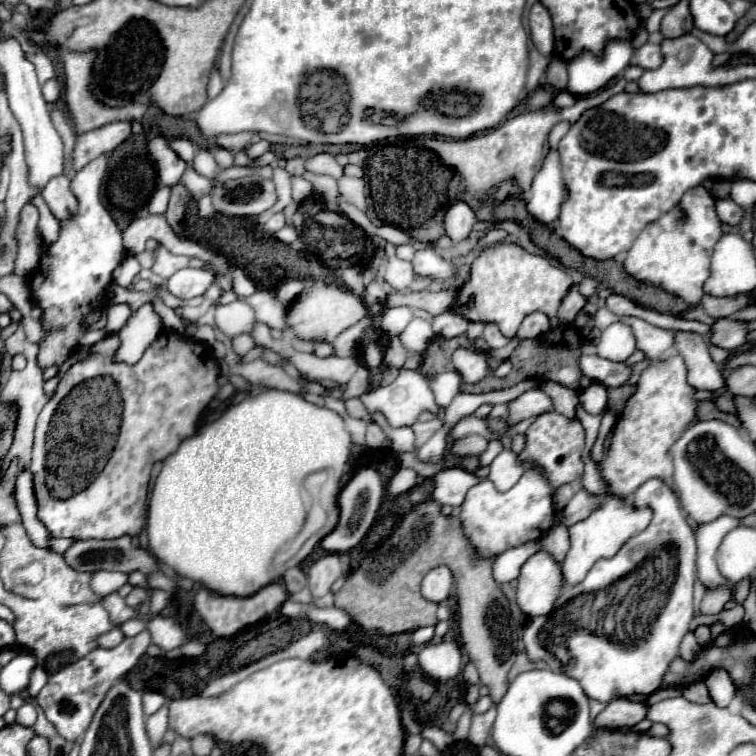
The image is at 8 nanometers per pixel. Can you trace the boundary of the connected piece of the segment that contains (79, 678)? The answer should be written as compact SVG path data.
M144 630L138 636L124 638L124 642L118 644L116 648L110 648L110 650L94 648L84 658L78 658L76 662L60 668L48 678L48 684L40 690L36 700L38 700L38 706L46 712L46 718L56 726L58 734L64 740L72 744L82 742L82 736L88 730L94 712L98 710L110 686L136 666L140 656L146 652L148 644L150 644L150 634L148 630Z

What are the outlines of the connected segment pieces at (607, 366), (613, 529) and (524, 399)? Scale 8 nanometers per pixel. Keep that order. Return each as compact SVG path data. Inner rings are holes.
M584 354L580 358L580 368L588 378L602 382L608 388L618 388L618 386L626 384L626 380L632 376L630 364L610 362L610 360L596 356L596 354Z
M578 403L576 407L576 415L582 423L585 430L585 446L582 450L582 462L584 462L584 474L582 478L578 480L578 484L590 492L590 494L598 494L602 496L602 502L600 506L584 520L576 522L572 528L570 528L570 550L566 554L566 560L562 562L562 574L564 574L564 586L574 586L578 584L586 574L588 570L592 568L592 564L600 558L612 558L632 536L640 534L652 520L652 510L648 506L644 508L638 508L630 502L630 498L624 498L624 496L616 496L616 494L610 494L610 488L608 488L608 482L602 478L602 468L600 468L600 462L596 462L590 454L592 446L594 446L602 419L602 413L598 415L591 415L586 412L581 403Z
M538 388L528 390L508 406L508 414L504 416L504 422L508 426L514 426L524 418L538 416L538 414L544 414L550 410L552 410L552 400L542 390L538 390Z

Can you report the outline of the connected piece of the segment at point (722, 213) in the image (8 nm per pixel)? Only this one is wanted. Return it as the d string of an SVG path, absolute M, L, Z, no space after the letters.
M730 198L716 200L716 212L718 212L720 220L730 224L730 226L736 226L740 222L740 218L742 218L742 210Z

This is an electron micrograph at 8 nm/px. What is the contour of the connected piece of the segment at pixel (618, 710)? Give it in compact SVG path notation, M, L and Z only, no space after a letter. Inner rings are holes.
M628 698L612 700L594 720L594 726L612 726L612 728L624 728L624 726L636 726L640 720L646 718L650 706L646 702L630 702Z

